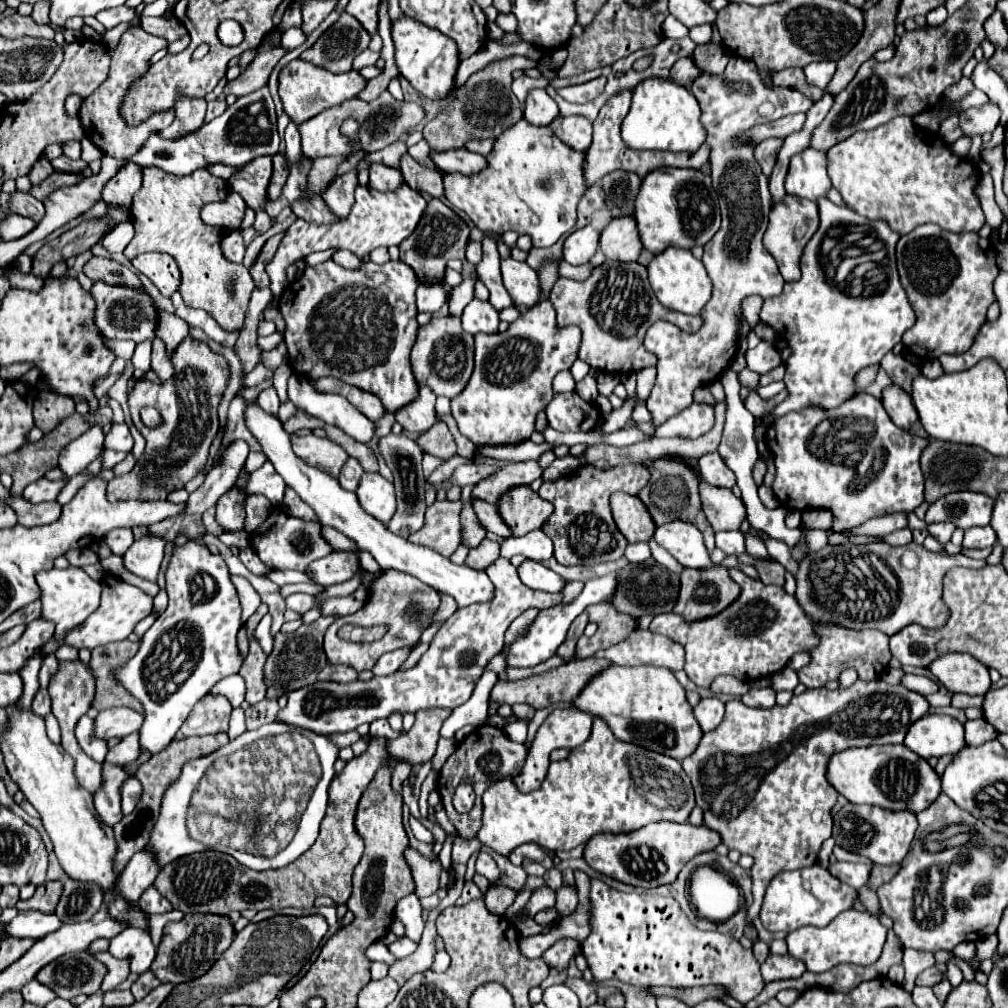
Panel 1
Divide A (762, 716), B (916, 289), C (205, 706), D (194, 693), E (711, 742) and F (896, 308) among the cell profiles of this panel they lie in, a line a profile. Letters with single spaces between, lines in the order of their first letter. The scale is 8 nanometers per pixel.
A E
B
C
D
F

